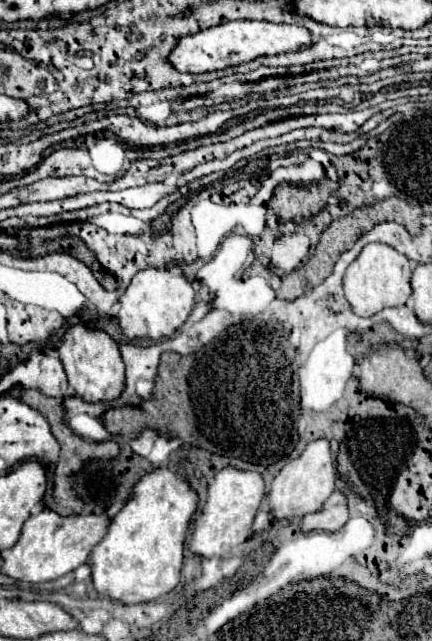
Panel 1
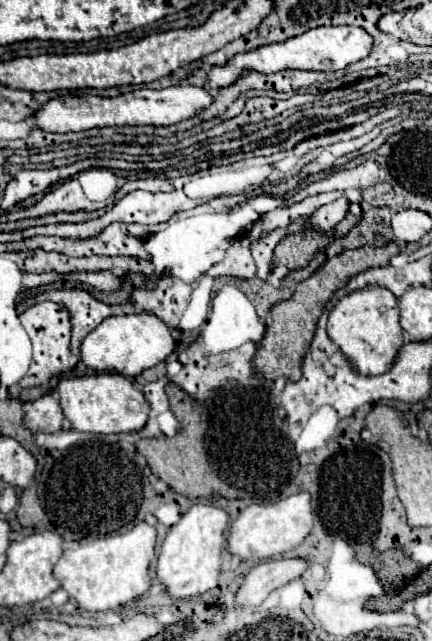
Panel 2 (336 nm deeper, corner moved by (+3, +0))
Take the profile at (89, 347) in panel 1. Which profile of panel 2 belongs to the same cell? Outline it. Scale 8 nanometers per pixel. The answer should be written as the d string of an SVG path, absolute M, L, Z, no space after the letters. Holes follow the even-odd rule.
M94 373L94 375L82 375L82 377L64 377L58 381L58 395L60 405L64 409L66 419L70 419L70 427L84 433L122 433L122 431L140 431L148 417L148 401L144 395L134 387L130 379L126 379L120 373Z

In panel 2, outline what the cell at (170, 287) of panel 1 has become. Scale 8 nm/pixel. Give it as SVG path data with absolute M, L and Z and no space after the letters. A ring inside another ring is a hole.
M152 313L138 315L114 315L104 319L86 339L82 341L82 361L98 371L114 371L120 375L136 377L144 369L164 361L176 347L170 327Z

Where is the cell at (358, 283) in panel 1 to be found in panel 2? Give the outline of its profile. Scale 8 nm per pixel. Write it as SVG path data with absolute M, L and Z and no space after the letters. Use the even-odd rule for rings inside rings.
M366 285L364 289L344 295L328 315L328 335L362 375L380 375L388 371L400 345L404 343L394 293L380 285Z

